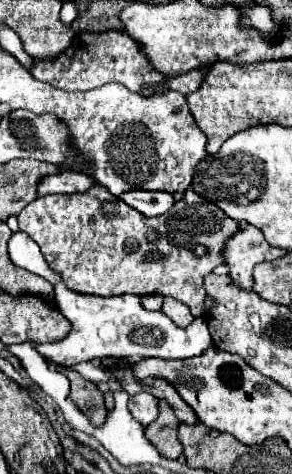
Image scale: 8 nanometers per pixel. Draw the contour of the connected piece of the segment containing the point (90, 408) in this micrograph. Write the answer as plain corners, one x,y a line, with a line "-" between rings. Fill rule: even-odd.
56,367
56,369
66,371
64,375
70,379
70,385
72,385
72,393
70,393
72,401
80,407
80,411
84,411
84,415
88,415
94,425
102,425
108,413
102,399
102,391
94,383
86,381
82,375
78,375
68,367

